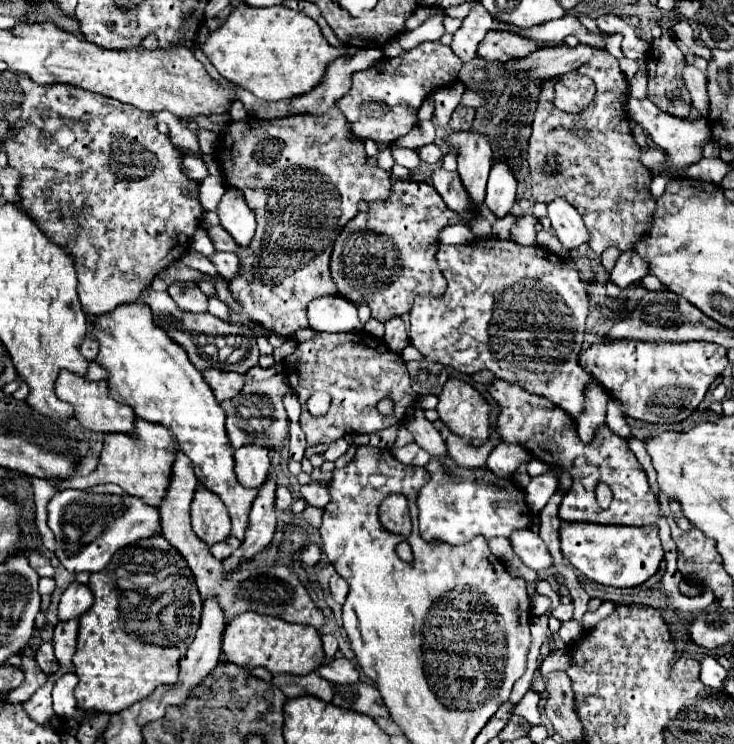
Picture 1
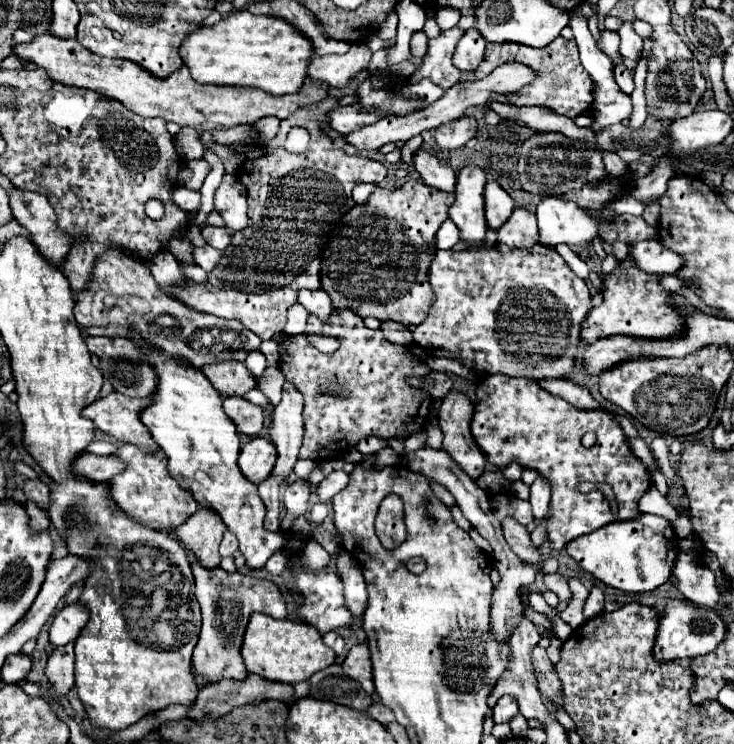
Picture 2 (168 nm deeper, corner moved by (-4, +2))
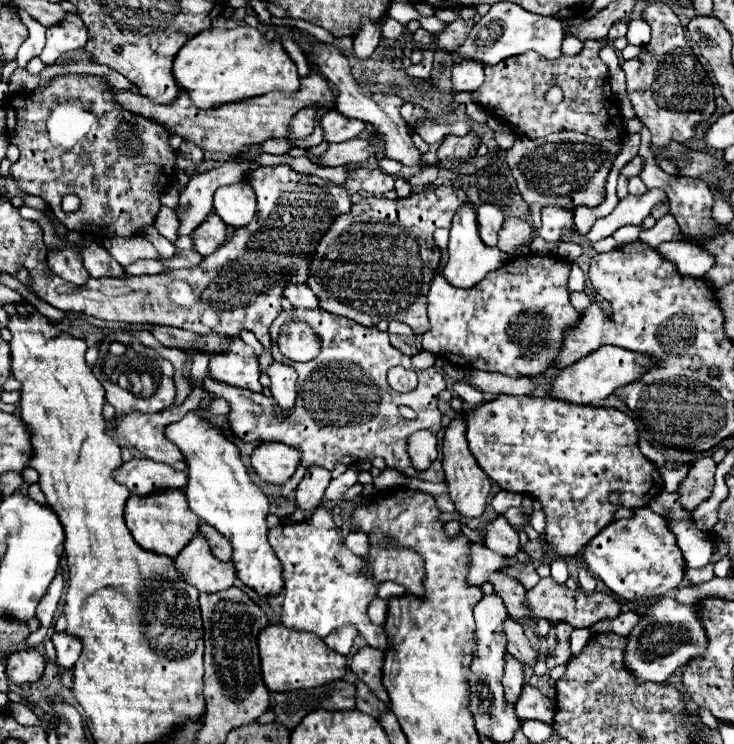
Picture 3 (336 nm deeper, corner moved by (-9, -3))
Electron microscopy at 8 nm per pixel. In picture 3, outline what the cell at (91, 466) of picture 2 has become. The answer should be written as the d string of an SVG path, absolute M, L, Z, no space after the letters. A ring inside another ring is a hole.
M132 458L114 470L114 480L130 492L146 496L160 488L184 488L186 472L178 472L166 464L146 458Z

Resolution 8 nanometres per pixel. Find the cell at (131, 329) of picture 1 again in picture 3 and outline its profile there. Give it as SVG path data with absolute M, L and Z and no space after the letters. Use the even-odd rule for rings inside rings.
M202 408L188 412L182 420L168 424L164 430L166 440L180 448L188 466L188 482L184 492L190 510L202 522L214 526L230 540L234 548L232 562L236 566L238 578L246 586L252 586L262 596L278 594L284 586L284 580L280 572L282 564L268 542L266 516L270 502L264 492L254 484L252 476L242 464L238 446L226 438L222 428L214 426L208 418L204 418L204 412L206 410Z

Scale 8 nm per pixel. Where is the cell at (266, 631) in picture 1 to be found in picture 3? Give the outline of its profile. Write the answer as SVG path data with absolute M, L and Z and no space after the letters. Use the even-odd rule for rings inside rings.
M268 624L258 634L262 678L270 692L286 692L300 688L316 688L332 680L340 680L346 672L346 658L326 646L326 642L314 634L294 632L282 624Z

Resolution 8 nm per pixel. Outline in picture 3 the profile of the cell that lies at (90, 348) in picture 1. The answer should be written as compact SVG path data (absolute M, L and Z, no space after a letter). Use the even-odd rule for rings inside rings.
M116 332L106 336L106 340L102 340L100 346L100 358L96 362L96 366L92 368L92 372L96 374L96 378L102 382L102 386L106 388L106 400L114 406L116 412L160 412L162 408L172 406L174 396L176 396L176 388L174 388L174 368L172 364L162 358L156 350L152 352L150 348L134 342L134 344L126 344L126 352L122 356L112 356L110 354L110 346L114 340L122 342L128 340L132 336Z

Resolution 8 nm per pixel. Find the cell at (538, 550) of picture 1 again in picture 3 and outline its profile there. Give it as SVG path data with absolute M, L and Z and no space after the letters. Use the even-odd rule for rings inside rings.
M498 516L486 526L484 540L486 548L490 548L496 554L516 556L520 552L520 536L504 516Z

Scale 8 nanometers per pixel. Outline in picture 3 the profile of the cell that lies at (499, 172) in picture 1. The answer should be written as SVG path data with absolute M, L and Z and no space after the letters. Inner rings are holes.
M482 204L478 208L478 230L484 244L496 246L498 232L504 224L504 212L496 204Z

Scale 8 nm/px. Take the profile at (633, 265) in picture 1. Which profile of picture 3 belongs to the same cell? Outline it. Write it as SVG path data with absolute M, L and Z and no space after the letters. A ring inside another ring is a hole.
M662 242L656 250L662 258L672 262L682 276L702 278L714 266L714 258L690 242Z

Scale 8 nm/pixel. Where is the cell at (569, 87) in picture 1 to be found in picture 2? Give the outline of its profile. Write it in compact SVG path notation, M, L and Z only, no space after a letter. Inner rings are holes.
M557 37L553 43L549 43L543 49L533 49L533 47L517 45L517 43L487 43L485 59L475 69L475 79L483 79L495 67L499 67L503 63L513 63L513 61L533 67L537 79L533 83L529 83L527 87L523 87L521 91L509 93L507 95L509 105L515 105L515 107L543 105L543 107L549 107L549 109L553 109L559 115L565 115L569 119L575 119L577 115L583 115L583 113L591 113L593 79L581 67L581 61L579 61L579 55L577 55L577 43L573 39L567 41L563 37Z

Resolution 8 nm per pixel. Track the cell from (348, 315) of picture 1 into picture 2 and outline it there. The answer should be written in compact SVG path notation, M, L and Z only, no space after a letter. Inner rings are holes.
M317 289L317 291L299 291L297 293L297 301L315 317L319 317L321 321L327 321L331 311L333 311L333 305L331 305L331 299L329 295L323 291L323 289Z

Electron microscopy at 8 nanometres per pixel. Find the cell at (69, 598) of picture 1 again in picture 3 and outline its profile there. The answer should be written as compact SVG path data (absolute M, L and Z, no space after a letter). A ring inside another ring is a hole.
M56 632L52 636L52 642L56 646L56 658L58 658L58 666L62 668L72 668L82 652L82 640L74 634L68 632Z

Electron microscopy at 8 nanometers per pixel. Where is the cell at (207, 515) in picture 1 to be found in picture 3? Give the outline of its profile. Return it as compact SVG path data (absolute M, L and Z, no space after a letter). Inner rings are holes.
M196 534L174 562L182 580L196 586L200 592L220 592L230 588L236 578L234 562L220 562L202 534Z

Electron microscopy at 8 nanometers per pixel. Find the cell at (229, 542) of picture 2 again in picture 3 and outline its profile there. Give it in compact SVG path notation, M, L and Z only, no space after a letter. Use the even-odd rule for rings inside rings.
M200 522L200 534L202 536L206 536L206 540L208 540L208 544L212 546L212 552L214 552L214 556L218 556L220 560L224 560L224 562L228 562L230 558L232 558L232 544L226 540L226 536L222 536L216 528L210 528L208 524L204 524L204 522Z

